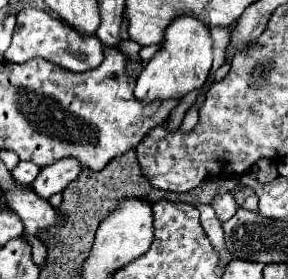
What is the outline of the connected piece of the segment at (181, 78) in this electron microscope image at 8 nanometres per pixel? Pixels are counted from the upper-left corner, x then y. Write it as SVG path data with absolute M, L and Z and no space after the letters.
M179 17L173 19L163 35L163 43L159 51L153 55L151 61L145 63L141 75L137 77L135 85L135 97L141 101L153 101L153 99L171 99L171 97L183 97L189 91L195 91L197 87L203 87L213 61L213 41L211 41L211 29L205 23L199 23L195 17Z

